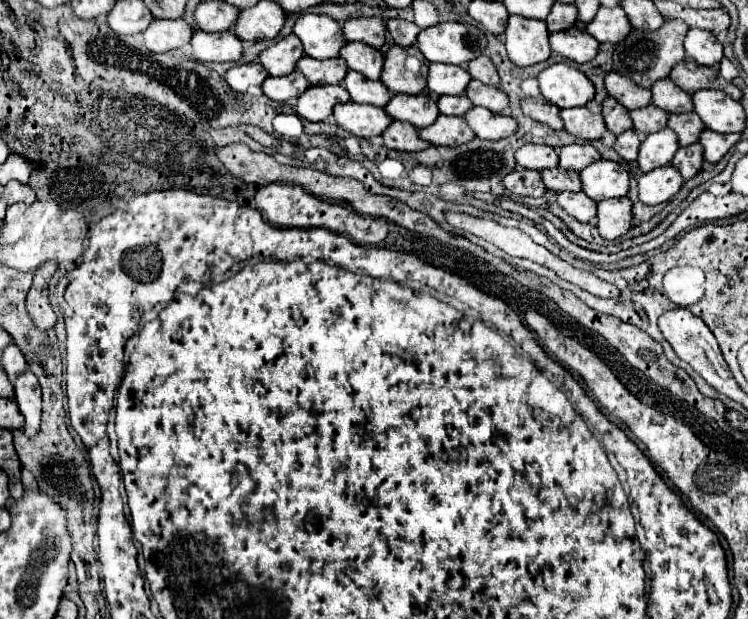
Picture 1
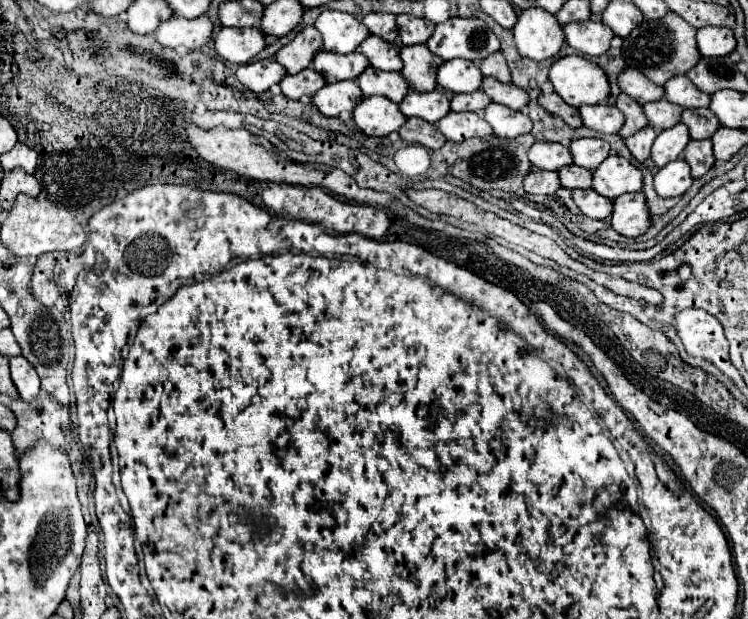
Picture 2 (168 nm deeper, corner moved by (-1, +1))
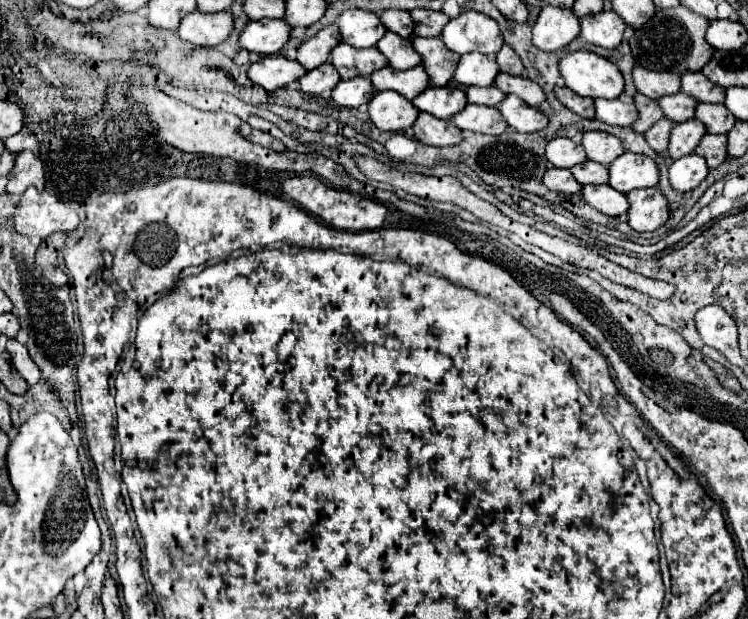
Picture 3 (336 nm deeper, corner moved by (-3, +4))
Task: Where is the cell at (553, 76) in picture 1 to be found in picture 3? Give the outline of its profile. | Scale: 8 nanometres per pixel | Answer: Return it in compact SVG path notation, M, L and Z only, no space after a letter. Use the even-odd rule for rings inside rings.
M587 50L565 54L559 72L565 86L583 98L619 98L623 92L623 78L613 62Z

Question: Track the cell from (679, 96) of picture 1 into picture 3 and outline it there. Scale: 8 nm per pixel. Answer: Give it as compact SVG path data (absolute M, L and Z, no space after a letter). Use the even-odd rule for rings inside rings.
M685 72L681 76L681 92L697 98L697 102L723 102L725 88L709 82L701 72Z

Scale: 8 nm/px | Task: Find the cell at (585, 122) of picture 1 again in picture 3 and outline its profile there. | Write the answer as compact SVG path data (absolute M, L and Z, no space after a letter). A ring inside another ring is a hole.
M619 98L615 100L595 100L595 120L611 124L611 126L631 126L631 122L637 120L637 108L633 102L623 102Z

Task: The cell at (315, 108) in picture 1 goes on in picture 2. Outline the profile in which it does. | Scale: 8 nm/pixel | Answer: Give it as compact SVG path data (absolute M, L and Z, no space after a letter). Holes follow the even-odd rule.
M355 81L329 83L313 95L315 107L327 117L337 117L343 111L353 111L361 99L363 93L359 93L359 85L355 85Z

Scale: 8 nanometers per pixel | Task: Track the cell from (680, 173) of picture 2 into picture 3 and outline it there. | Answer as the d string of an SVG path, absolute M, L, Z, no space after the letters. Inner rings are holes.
M691 152L669 166L669 184L677 192L691 192L695 186L699 186L701 180L705 180L707 172L709 168L705 164L705 158Z

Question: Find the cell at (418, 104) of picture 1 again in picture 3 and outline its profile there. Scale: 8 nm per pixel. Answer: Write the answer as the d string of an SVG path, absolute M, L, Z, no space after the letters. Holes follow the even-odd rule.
M427 86L417 98L411 100L413 106L421 112L427 112L435 118L451 118L453 114L457 114L459 110L463 110L467 106L465 102L465 92L459 88L435 88L435 86Z

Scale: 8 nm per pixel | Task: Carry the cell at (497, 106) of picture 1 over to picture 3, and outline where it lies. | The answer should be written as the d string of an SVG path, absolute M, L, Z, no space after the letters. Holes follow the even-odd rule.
M497 74L495 78L495 86L505 92L505 94L515 94L519 96L525 104L529 106L541 106L545 102L545 94L539 88L537 82L529 80L529 78L521 78L521 76L509 76L509 74Z

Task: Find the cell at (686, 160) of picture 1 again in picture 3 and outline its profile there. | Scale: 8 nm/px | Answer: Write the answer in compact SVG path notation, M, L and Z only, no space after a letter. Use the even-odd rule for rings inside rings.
M705 134L695 152L707 160L709 168L717 168L727 158L727 136L725 134L721 136Z

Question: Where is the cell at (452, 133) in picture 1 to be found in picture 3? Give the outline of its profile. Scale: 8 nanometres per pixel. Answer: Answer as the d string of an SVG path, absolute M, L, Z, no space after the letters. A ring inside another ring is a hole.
M467 104L459 114L451 118L451 122L463 132L481 132L497 136L507 130L507 124L497 108L477 104Z

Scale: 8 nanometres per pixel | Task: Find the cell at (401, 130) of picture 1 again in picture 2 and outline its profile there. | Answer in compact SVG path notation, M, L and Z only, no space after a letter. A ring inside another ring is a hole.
M411 117L407 119L407 123L399 129L401 133L401 139L407 141L407 143L419 143L427 149L439 149L445 145L445 137L439 133L439 129L423 119L417 119L417 117Z

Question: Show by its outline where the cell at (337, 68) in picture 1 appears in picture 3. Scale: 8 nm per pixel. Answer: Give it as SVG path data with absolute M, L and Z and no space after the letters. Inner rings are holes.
M343 42L331 50L329 60L337 68L341 80L369 76L373 70L387 66L387 58L377 48L359 50Z

